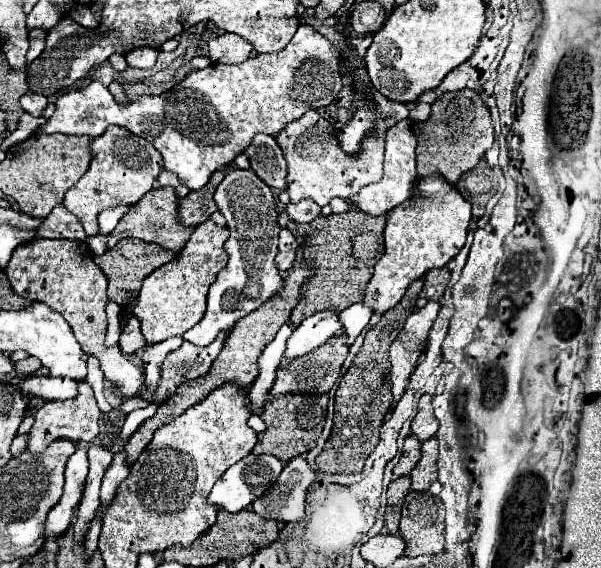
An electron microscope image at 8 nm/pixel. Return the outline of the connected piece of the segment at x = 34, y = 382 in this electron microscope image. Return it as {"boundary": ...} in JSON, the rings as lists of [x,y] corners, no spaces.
{"boundary":[[[25,376],[21,380],[25,396],[39,396],[45,400],[67,400],[77,394],[77,384],[71,378],[61,376]]]}

